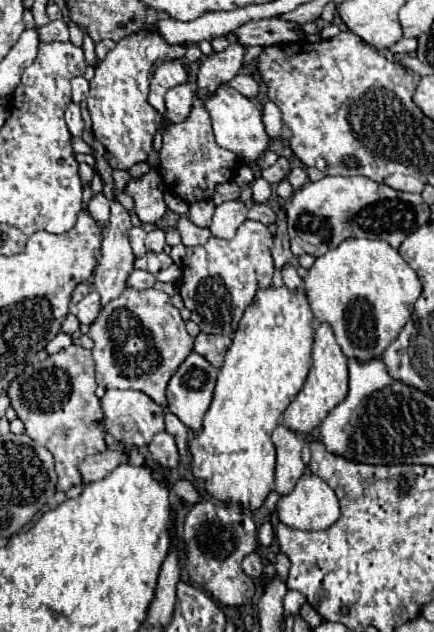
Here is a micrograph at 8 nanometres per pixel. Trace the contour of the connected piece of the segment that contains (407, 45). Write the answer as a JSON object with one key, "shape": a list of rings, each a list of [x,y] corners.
{"shape":[[[401,38],[395,45],[390,47],[390,51],[394,54],[408,54],[415,52],[417,47],[416,38]]]}

